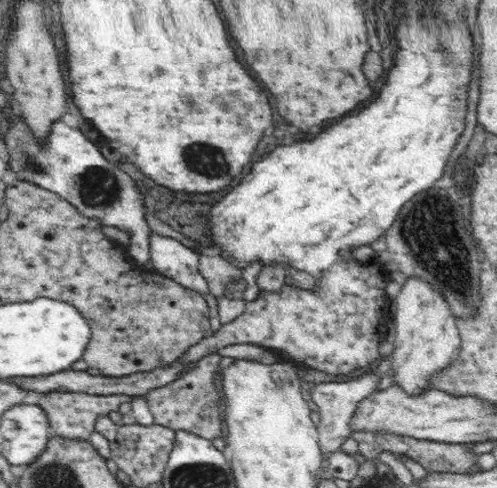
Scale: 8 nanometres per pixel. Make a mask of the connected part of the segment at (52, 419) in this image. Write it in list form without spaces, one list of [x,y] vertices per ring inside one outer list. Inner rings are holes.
[[[53,391],[40,394],[36,402],[47,414],[50,432],[64,436],[63,440],[84,440],[94,432],[94,424],[100,415],[108,415],[110,411],[118,409],[120,404],[131,403],[133,398],[128,394],[95,396],[80,392]]]

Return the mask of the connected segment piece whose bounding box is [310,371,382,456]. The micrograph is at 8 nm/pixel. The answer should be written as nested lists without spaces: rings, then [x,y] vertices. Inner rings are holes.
[[[374,372],[360,375],[357,378],[350,379],[346,382],[321,382],[314,383],[314,388],[310,392],[311,402],[318,406],[318,412],[321,414],[321,425],[318,429],[320,437],[320,449],[326,456],[332,451],[339,450],[341,442],[352,436],[349,429],[349,422],[355,413],[358,403],[370,394],[379,391],[382,375]]]

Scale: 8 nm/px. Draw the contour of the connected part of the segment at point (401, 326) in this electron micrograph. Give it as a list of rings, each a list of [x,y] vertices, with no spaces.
[[[408,276],[402,290],[393,300],[392,329],[394,338],[394,370],[398,387],[414,397],[432,389],[430,378],[444,370],[458,354],[461,338],[454,316],[446,298],[418,276]]]

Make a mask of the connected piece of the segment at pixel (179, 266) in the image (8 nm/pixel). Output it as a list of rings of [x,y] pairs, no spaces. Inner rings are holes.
[[[157,233],[152,234],[150,252],[156,272],[185,288],[198,292],[206,300],[210,326],[213,334],[216,334],[223,326],[220,321],[219,301],[210,293],[208,284],[200,273],[199,255],[180,241]]]

